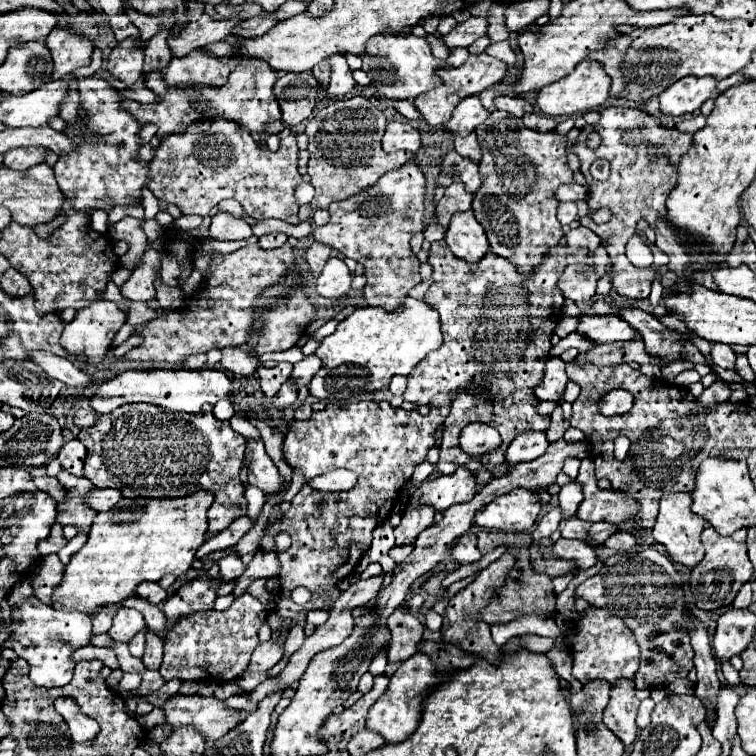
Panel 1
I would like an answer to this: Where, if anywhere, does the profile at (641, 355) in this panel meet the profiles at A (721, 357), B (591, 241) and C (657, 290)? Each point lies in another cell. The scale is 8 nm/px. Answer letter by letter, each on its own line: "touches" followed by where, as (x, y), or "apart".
A: apart
B: apart
C: apart

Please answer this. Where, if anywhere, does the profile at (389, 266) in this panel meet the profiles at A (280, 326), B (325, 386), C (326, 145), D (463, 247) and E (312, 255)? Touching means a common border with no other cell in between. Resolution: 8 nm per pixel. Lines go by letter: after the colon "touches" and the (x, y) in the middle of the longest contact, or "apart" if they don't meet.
A: apart
B: touches (385, 309)
C: touches (371, 185)
D: apart
E: touches (322, 244)

